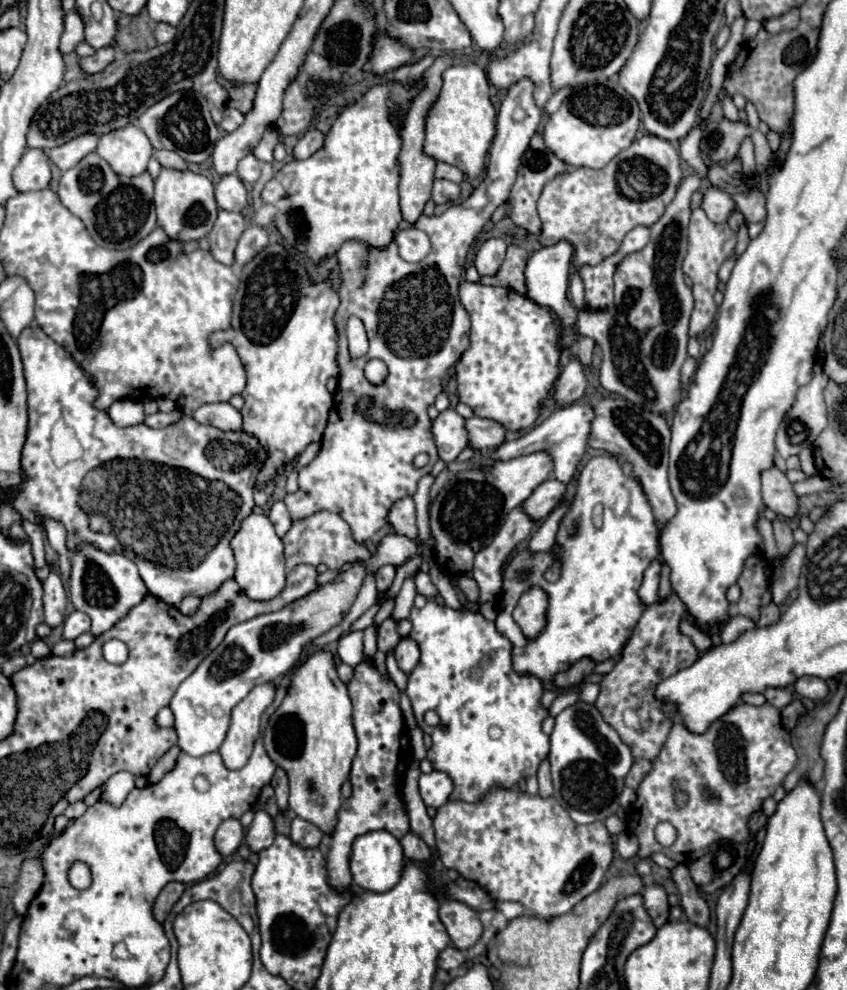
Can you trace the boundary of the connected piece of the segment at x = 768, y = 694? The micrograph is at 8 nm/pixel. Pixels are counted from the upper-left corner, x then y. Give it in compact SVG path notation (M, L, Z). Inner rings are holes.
M766 689L766 691L764 691L764 697L766 697L766 701L772 703L776 709L786 707L786 705L794 699L794 695L792 695L790 689Z

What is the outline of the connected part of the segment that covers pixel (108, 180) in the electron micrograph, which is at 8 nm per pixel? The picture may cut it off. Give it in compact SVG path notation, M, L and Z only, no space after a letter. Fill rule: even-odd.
M96 153L86 155L76 167L60 177L58 197L62 205L82 219L92 239L106 249L128 249L150 235L156 227L156 211L152 203L154 181L148 173L138 177L116 175L110 165Z

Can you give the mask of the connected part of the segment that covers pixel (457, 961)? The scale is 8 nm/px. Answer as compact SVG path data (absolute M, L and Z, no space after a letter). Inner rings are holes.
M448 945L448 947L446 947L444 951L440 951L440 955L438 955L438 967L444 969L444 971L458 969L460 965L464 965L464 961L466 961L464 953L462 953L460 949L452 947L452 945Z

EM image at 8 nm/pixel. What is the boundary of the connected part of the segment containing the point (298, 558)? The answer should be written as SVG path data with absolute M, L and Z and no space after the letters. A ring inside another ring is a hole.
M318 511L306 519L298 519L292 523L290 531L282 537L284 541L284 555L286 555L286 569L294 569L296 565L320 565L324 563L328 569L340 569L346 562L368 560L371 552L365 544L357 543L352 537L348 523L332 511Z

